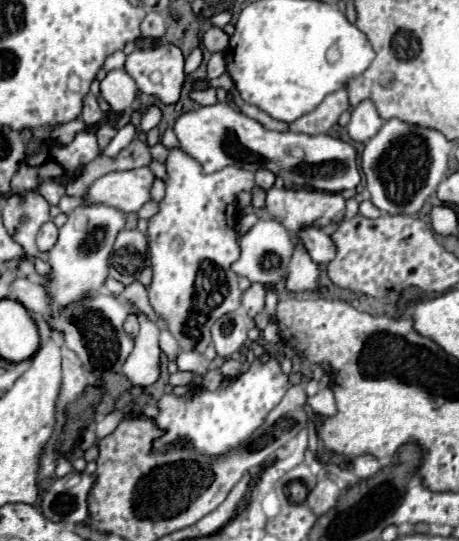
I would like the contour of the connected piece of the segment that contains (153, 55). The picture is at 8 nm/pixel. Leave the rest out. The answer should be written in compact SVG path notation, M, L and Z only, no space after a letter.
M158 45L154 49L136 49L126 57L124 71L136 81L142 93L158 97L162 103L176 103L184 83L184 57L174 45Z

